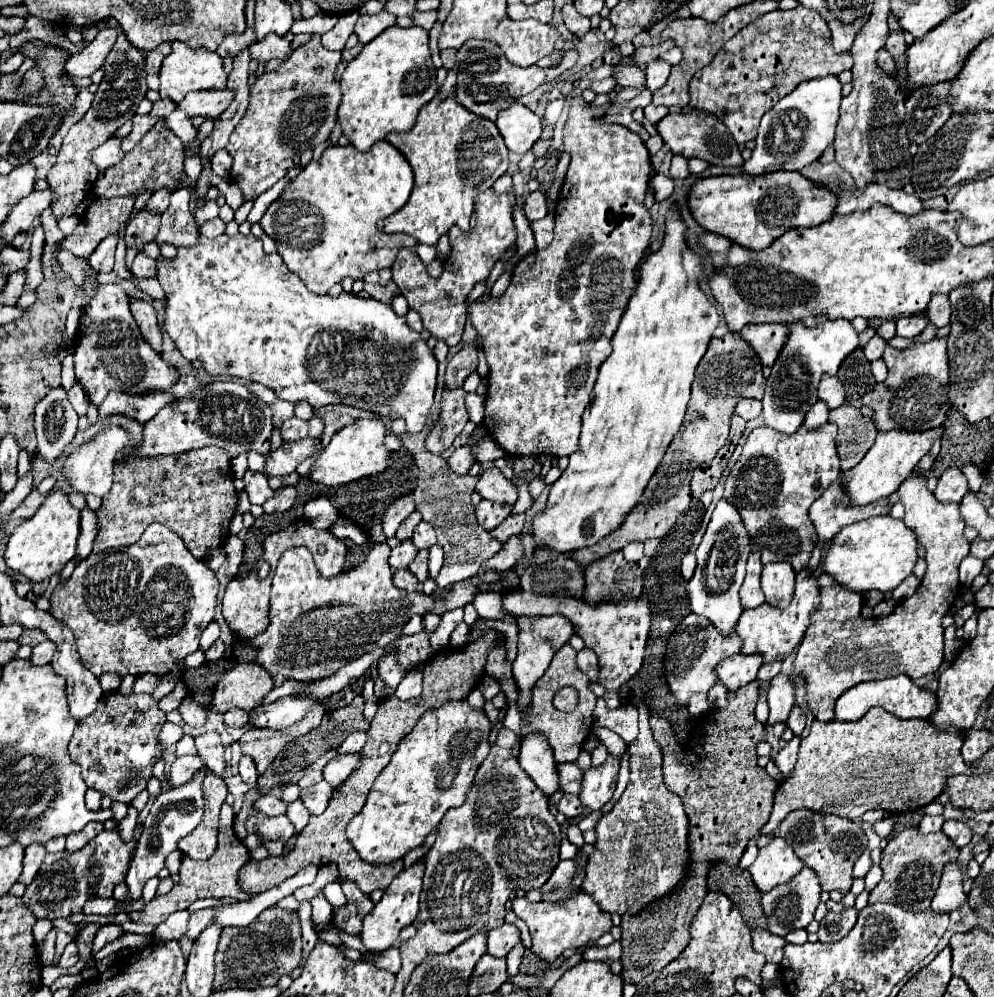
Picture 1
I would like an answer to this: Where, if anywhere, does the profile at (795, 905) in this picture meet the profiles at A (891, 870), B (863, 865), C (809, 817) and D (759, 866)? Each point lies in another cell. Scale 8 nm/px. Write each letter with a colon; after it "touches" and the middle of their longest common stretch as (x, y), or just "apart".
A: apart
B: apart
C: touches (816, 875)
D: touches (784, 882)

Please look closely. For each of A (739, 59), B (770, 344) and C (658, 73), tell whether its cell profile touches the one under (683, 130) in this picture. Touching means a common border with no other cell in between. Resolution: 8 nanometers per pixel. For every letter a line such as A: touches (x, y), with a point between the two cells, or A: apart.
A: touches (728, 131)
B: apart
C: apart

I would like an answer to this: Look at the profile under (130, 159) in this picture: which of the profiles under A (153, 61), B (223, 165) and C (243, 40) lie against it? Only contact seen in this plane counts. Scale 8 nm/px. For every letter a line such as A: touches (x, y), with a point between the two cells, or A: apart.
A: apart
B: apart
C: apart

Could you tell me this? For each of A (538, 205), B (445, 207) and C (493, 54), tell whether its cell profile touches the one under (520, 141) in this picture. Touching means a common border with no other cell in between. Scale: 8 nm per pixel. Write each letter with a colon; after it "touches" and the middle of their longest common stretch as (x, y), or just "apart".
A: apart
B: touches (501, 137)
C: touches (504, 109)

